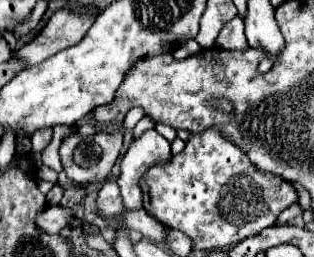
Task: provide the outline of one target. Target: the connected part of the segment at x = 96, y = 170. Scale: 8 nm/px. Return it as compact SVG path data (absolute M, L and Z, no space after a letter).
M74 131L72 135L62 139L60 145L60 157L62 157L62 167L64 173L70 181L74 183L102 183L106 181L106 177L110 175L118 155L122 149L122 135L120 133L94 133L92 137L82 137L78 131Z

